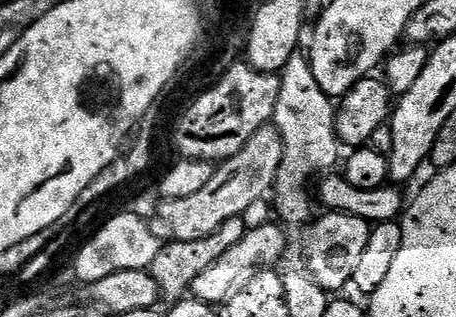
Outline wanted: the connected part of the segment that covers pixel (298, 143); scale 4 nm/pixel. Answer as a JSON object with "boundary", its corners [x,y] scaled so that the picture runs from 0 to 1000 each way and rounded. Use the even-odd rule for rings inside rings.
{"boundary":[[[645,164],[612,227],[607,312],[594,385],[607,401],[621,461],[621,498],[594,603],[596,621],[607,621],[603,675],[618,688],[614,697],[627,716],[660,713],[669,697],[680,697],[678,672],[686,662],[669,584],[678,562],[693,565],[728,539],[737,527],[730,521],[739,511],[739,473],[743,476],[732,312],[719,309],[708,278],[700,278],[691,227],[682,227],[682,202],[667,167]]]}

